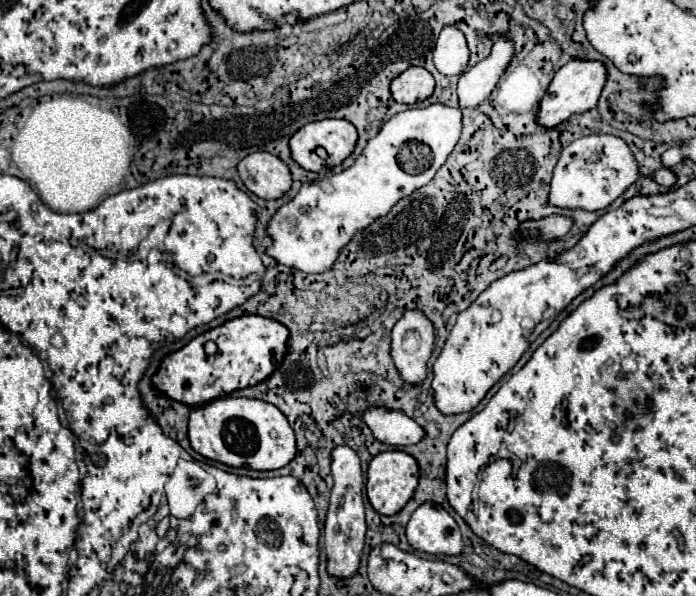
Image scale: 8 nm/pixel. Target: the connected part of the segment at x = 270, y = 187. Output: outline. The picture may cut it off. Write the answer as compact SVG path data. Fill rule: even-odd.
M268 152L248 154L238 164L238 176L252 194L268 200L280 198L292 186L288 166Z

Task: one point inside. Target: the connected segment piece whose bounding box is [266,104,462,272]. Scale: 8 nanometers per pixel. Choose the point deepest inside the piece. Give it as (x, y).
(307, 233)

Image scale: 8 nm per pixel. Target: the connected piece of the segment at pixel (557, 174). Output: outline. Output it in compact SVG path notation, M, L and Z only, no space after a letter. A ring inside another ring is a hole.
M592 134L568 144L554 168L550 182L550 206L582 208L588 212L608 208L638 180L638 162L622 138L608 134Z

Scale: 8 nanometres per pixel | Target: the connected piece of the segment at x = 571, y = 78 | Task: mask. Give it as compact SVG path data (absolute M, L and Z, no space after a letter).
M570 60L568 64L564 64L552 78L540 108L538 108L538 116L536 122L542 128L556 128L558 124L566 122L570 116L574 114L584 114L588 110L592 110L598 102L598 96L602 92L604 86L604 78L606 78L606 70L602 66L602 62L590 62L590 60Z

